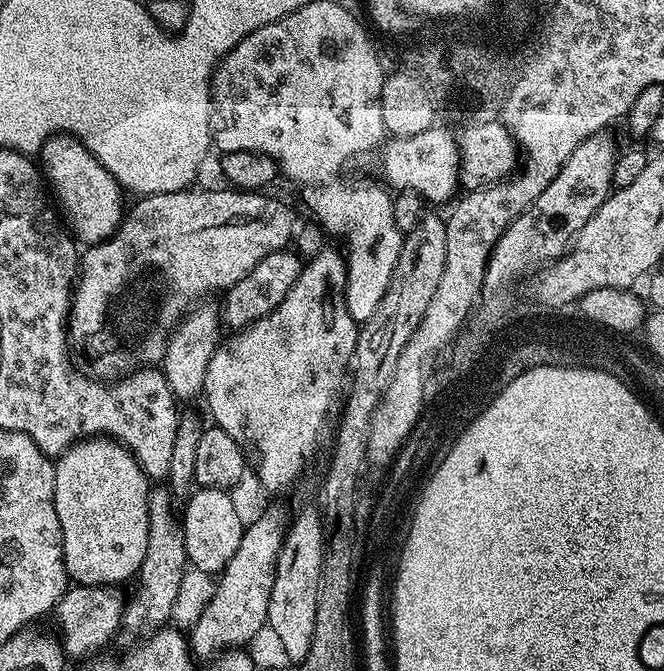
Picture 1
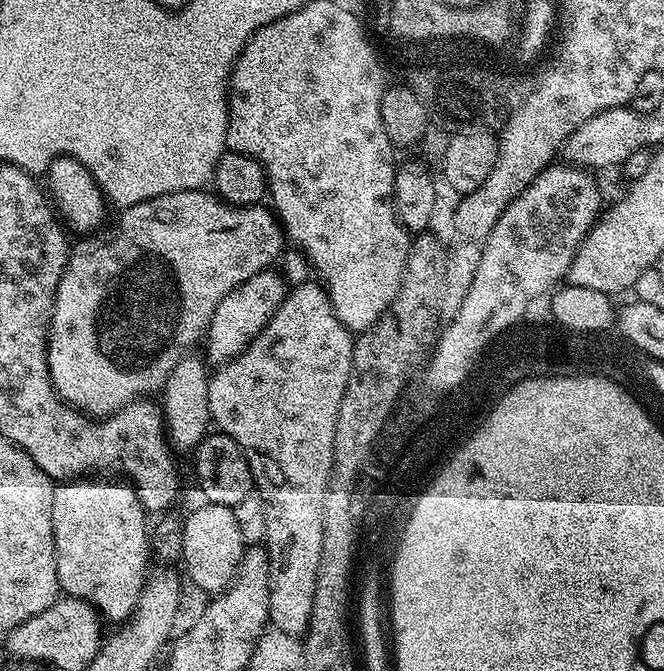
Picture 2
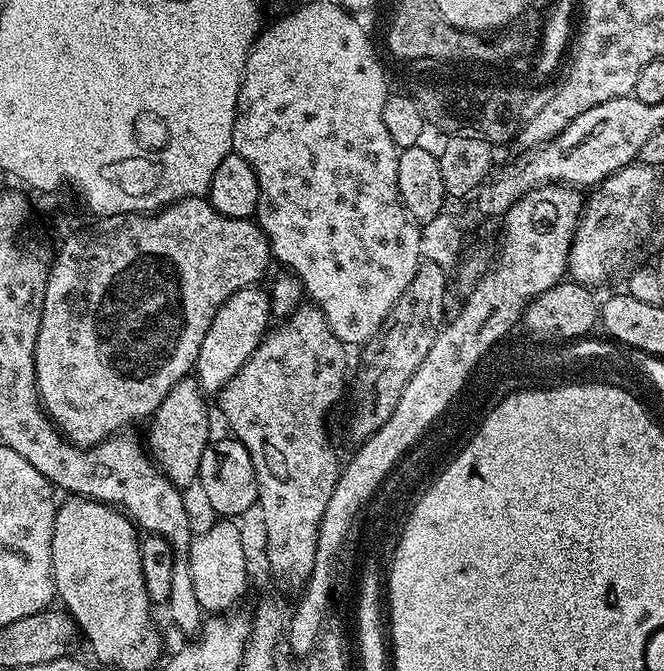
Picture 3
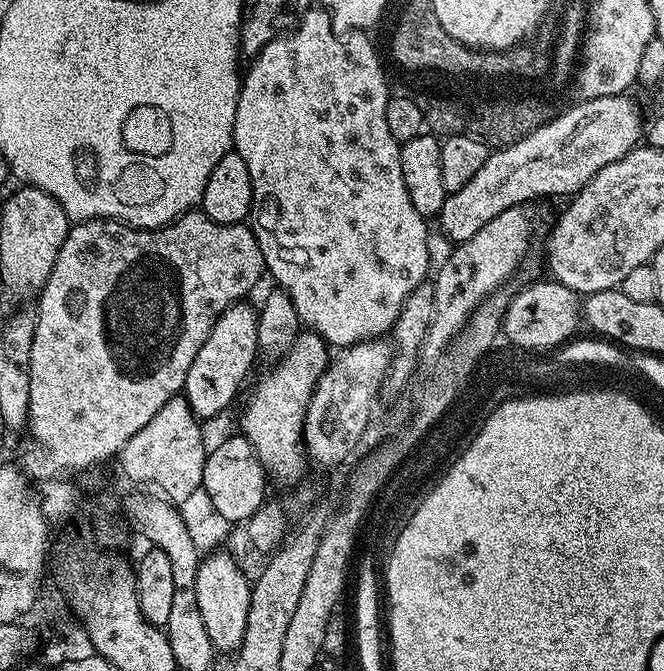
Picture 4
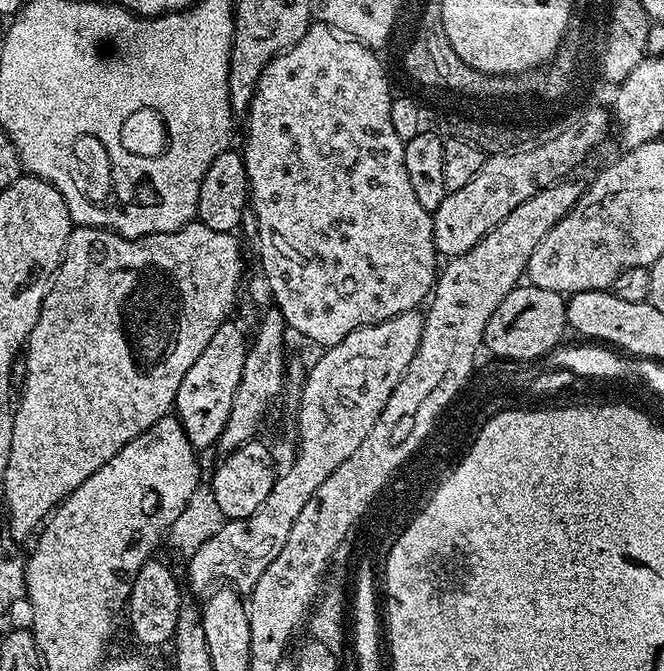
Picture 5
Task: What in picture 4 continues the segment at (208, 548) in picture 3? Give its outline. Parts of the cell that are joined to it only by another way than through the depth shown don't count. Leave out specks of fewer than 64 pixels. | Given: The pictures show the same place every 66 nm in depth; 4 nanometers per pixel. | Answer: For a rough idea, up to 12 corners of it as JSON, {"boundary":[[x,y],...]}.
{"boundary":[[230,553],[198,566],[198,606],[217,653],[246,634],[252,584]]}

